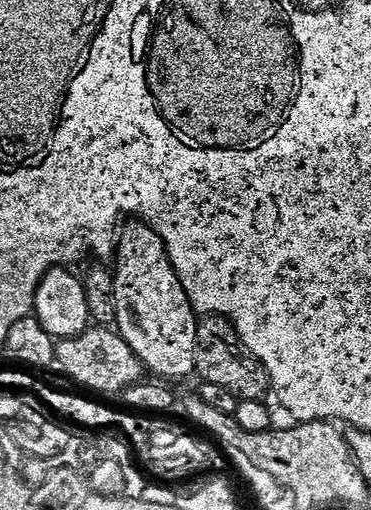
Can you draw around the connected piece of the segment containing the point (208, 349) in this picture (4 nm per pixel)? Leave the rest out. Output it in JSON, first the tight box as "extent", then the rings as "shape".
{"extent":[194,314,268,402],"shape":[[[219,314],[203,317],[198,324],[198,350],[194,353],[196,374],[202,382],[226,388],[241,401],[261,402],[268,394],[268,379],[265,368],[247,350],[242,337],[226,318]]]}

